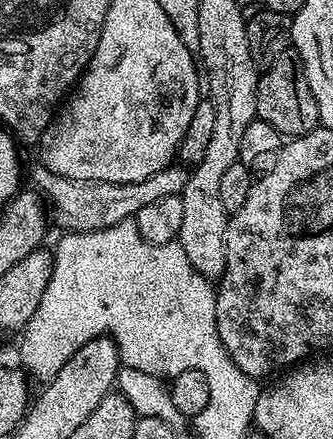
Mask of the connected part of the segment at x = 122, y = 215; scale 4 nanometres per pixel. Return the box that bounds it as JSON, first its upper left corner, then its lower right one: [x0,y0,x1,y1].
[30,165,191,232]

